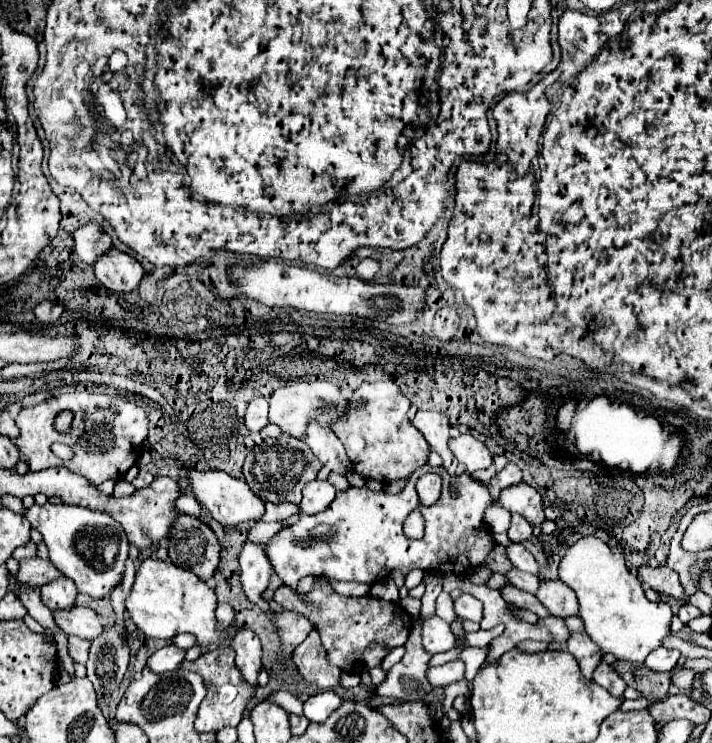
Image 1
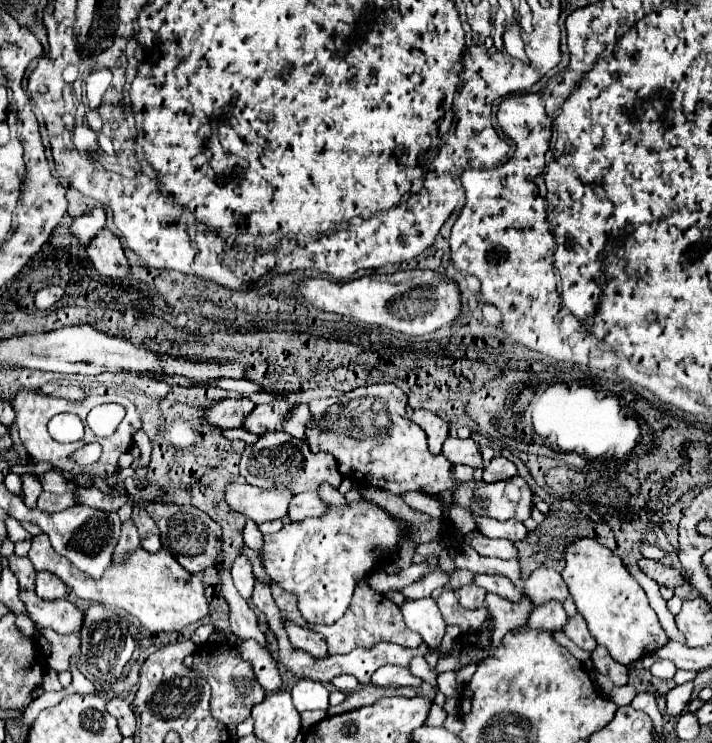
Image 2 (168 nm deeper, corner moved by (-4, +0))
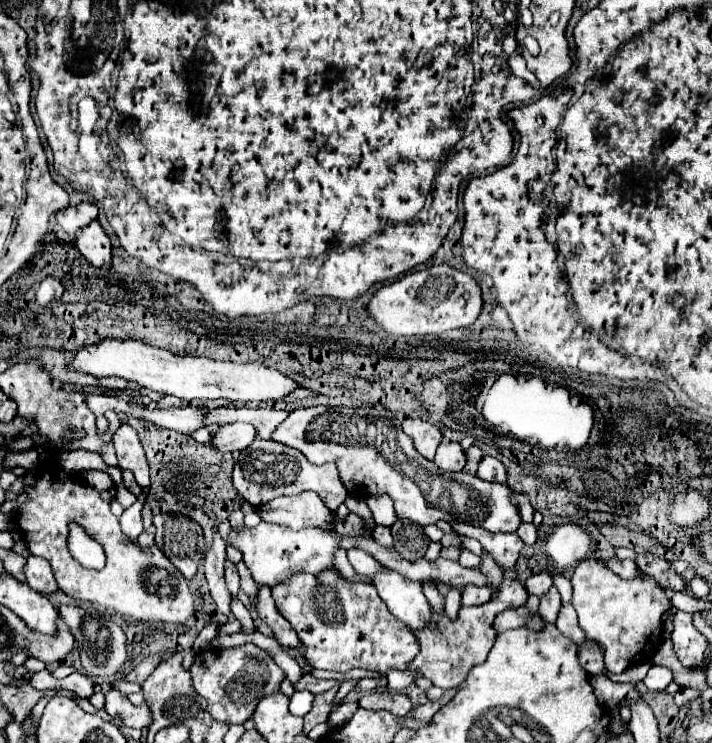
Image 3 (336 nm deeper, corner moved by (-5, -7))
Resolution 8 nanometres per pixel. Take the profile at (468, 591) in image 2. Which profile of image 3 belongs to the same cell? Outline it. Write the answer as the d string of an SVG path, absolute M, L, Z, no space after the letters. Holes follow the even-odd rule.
M469 585L463 589L463 605L473 607L473 605L483 605L491 599L491 589L489 587L475 587Z

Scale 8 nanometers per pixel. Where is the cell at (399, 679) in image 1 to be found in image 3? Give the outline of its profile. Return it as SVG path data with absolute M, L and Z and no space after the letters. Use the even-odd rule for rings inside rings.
M237 563L237 569L239 569L239 575L241 575L241 589L255 601L257 599L257 593L259 593L259 583L251 577L249 569L245 567L245 563Z

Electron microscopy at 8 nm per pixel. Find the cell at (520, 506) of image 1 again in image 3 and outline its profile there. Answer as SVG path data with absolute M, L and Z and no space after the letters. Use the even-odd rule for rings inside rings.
M379 405L373 413L355 409L355 407L309 407L309 409L295 409L289 413L289 417L279 425L279 429L273 433L273 439L299 449L313 465L323 463L335 463L341 475L341 481L345 489L355 497L367 497L367 495L383 495L387 493L395 501L395 511L399 519L409 519L417 525L433 525L439 519L445 519L449 523L463 521L469 525L483 527L487 531L503 531L511 533L517 531L521 525L519 507L513 501L513 491L507 485L499 483L487 483L479 479L477 475L469 473L447 473L441 471L433 461L425 459L421 453L417 453L411 437L407 437L401 429L401 425L395 421L395 417Z

